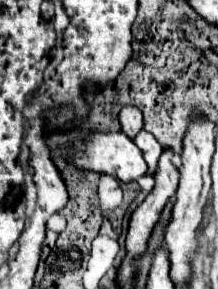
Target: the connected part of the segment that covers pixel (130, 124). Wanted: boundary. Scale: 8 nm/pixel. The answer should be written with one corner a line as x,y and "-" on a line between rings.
124,106
120,112
120,126
128,138
134,138
142,130
142,112
136,106

